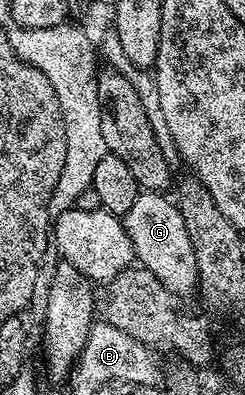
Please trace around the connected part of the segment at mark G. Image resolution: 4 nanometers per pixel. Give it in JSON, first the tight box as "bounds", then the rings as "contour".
{"bounds":[123,191,198,297],"contour":[[[141,191],[135,197],[131,209],[127,209],[123,222],[127,237],[131,237],[136,262],[140,266],[155,273],[155,277],[159,277],[159,281],[163,281],[171,293],[189,297],[192,296],[192,291],[198,290],[195,245],[191,245],[191,237],[187,237],[181,210],[168,194]]]}

